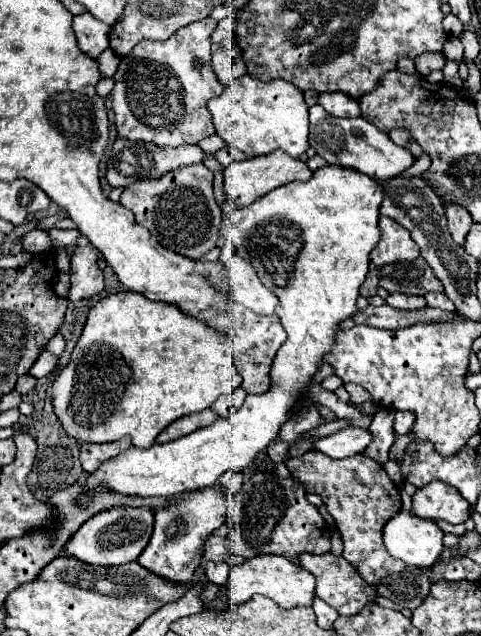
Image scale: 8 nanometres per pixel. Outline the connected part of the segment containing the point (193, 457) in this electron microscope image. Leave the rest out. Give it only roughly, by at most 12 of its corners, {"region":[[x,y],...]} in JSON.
{"region":[[324,166],[226,240],[288,340],[232,418],[86,478],[168,498],[244,470],[358,310],[382,182]]}

